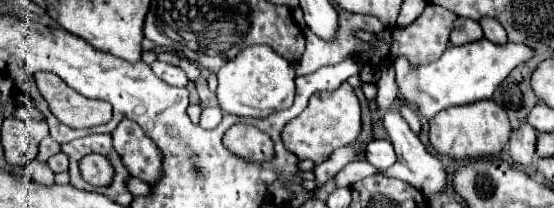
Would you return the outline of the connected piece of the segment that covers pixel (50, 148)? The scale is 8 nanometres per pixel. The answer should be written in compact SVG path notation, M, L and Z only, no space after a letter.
M44 137L44 139L42 139L42 143L40 143L40 153L38 153L38 161L46 163L46 161L48 161L48 157L56 155L58 151L60 151L60 145L58 145L58 143L54 143L54 139L50 139L50 137Z

